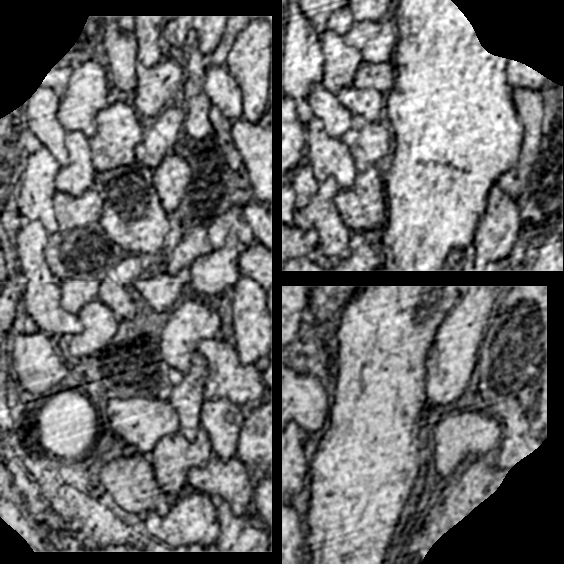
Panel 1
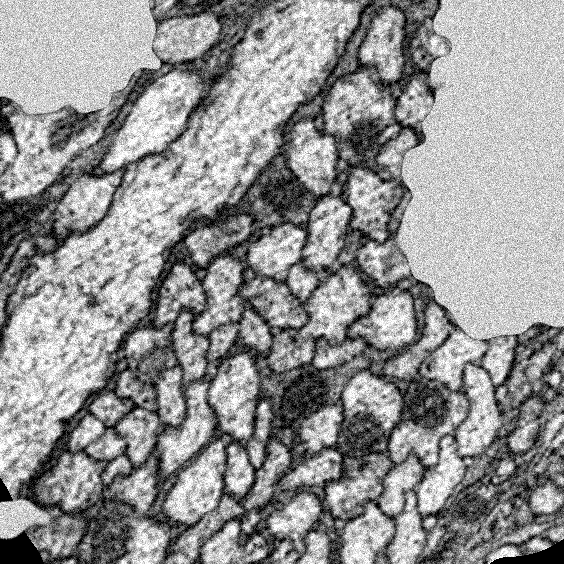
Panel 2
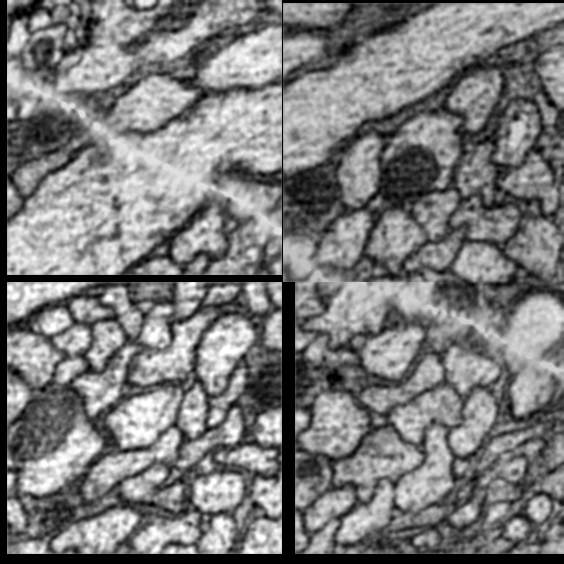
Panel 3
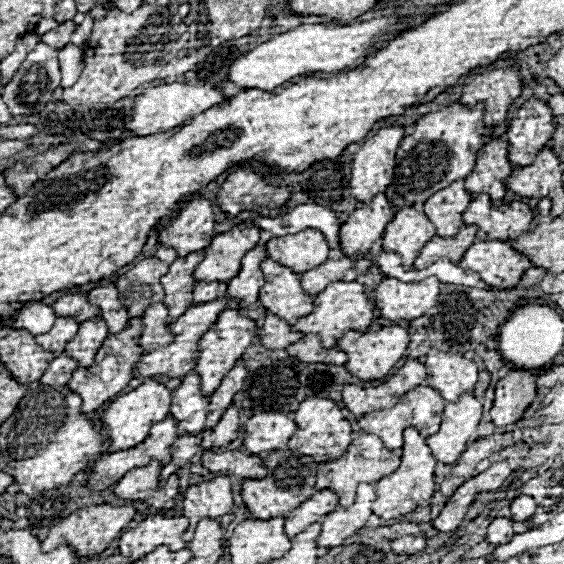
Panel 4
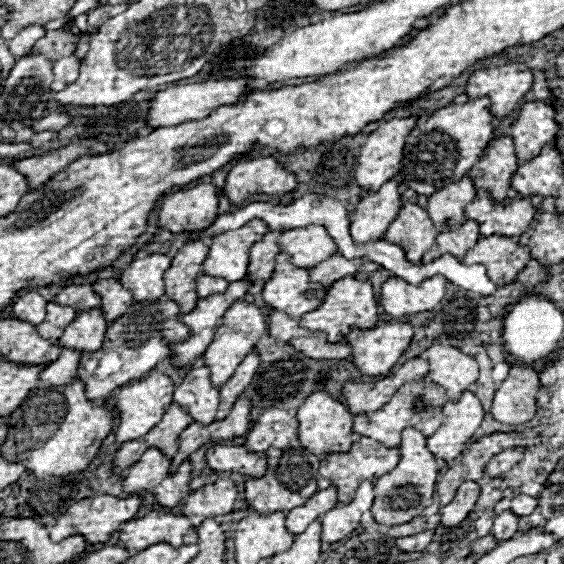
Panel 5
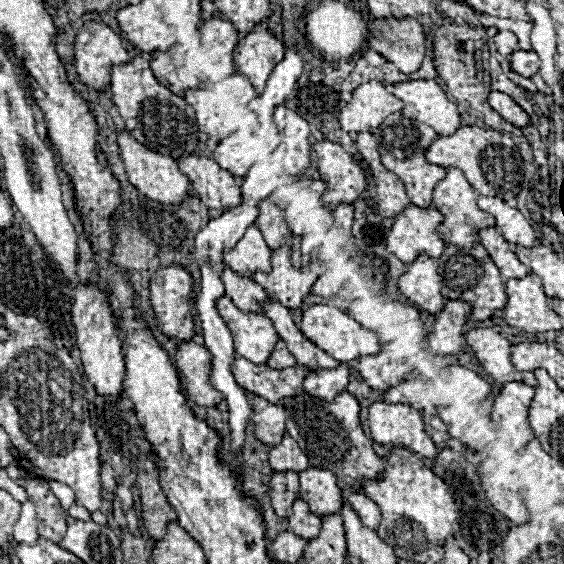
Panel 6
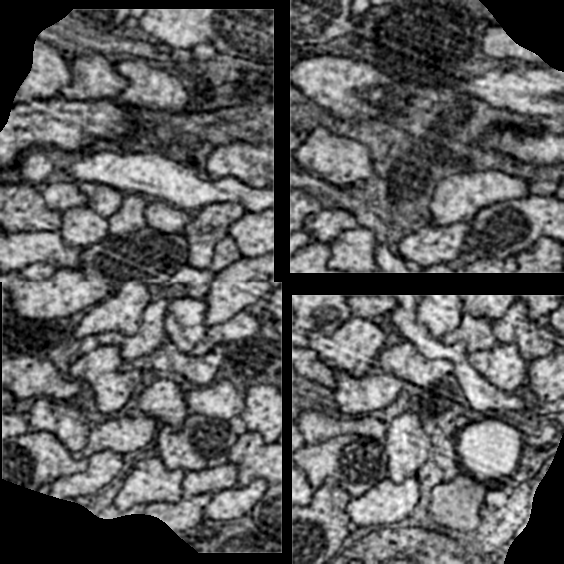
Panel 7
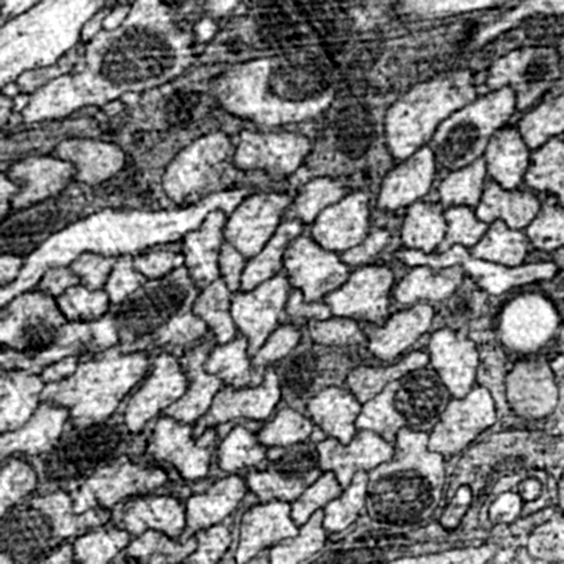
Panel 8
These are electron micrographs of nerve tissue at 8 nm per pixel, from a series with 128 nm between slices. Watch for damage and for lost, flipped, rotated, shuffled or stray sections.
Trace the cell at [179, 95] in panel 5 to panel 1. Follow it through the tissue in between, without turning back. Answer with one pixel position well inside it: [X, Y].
[494, 238]

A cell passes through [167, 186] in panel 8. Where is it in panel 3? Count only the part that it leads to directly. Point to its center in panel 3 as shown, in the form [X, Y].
[206, 235]

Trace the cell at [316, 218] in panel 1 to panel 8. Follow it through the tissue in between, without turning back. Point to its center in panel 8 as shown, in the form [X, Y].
[249, 227]

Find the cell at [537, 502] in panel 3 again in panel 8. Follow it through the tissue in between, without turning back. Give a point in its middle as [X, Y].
[530, 489]

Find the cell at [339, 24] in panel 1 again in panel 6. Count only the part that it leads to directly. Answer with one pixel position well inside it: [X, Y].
[369, 513]

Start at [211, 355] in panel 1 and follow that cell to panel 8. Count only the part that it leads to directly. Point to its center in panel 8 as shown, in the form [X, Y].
[423, 228]

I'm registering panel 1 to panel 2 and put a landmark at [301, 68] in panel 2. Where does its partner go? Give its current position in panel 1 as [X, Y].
[343, 486]

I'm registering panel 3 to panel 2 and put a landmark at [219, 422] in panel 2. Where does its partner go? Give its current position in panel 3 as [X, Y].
[182, 377]

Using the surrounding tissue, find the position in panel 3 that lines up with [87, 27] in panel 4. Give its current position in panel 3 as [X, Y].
[85, 15]

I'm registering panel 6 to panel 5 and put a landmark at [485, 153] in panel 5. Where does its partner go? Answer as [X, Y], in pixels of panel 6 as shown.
[169, 80]

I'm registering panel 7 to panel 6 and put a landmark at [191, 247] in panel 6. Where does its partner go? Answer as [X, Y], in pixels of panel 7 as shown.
[369, 203]

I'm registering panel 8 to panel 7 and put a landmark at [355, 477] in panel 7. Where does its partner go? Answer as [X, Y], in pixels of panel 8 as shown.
[423, 415]

